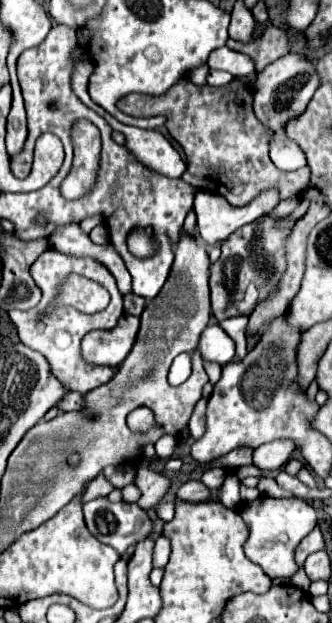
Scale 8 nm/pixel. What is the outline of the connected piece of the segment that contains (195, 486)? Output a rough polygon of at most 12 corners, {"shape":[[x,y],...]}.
{"shape":[[190,480],[176,496],[186,502],[202,502],[210,496],[202,482]]}

